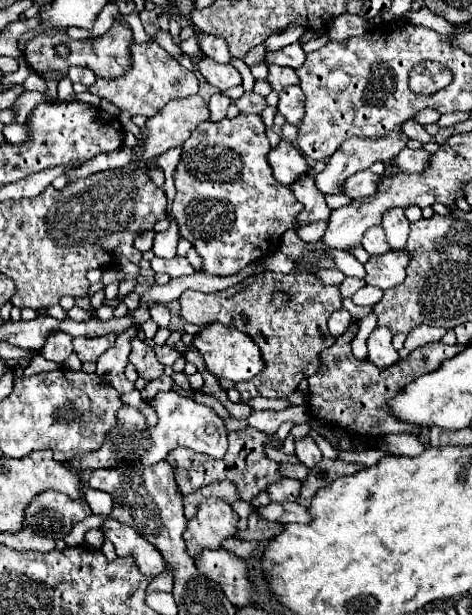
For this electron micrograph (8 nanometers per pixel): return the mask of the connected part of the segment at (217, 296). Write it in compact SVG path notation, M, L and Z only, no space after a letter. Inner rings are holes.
M261 272L245 278L243 282L227 290L213 292L213 294L187 290L179 298L179 304L181 304L181 316L185 318L185 322L199 324L199 326L209 322L219 322L223 326L229 326L247 334L259 346L265 362L263 370L255 378L247 382L237 382L235 386L241 392L241 398L247 400L255 396L287 398L291 392L297 390L303 378L309 378L311 374L321 372L319 354L335 342L335 338L327 328L327 320L335 310L339 310L341 300L343 298L341 298L339 286L323 284L317 278L317 274ZM275 290L291 290L291 302L287 302L287 306L283 308L273 306L271 294L275 294Z

